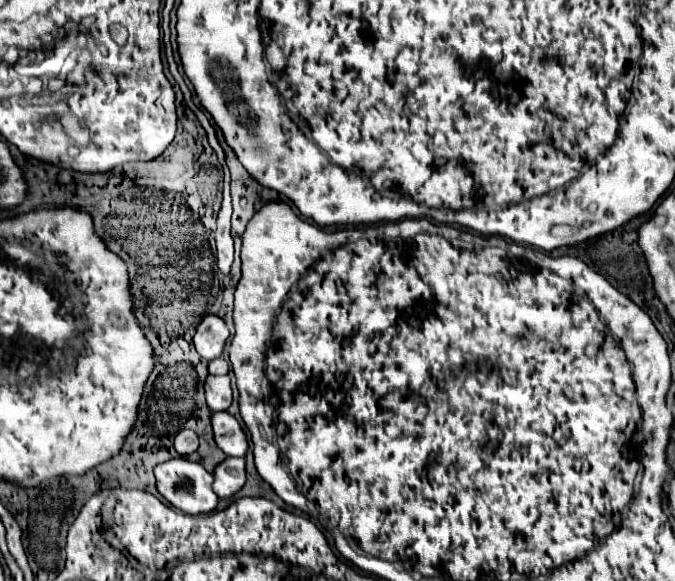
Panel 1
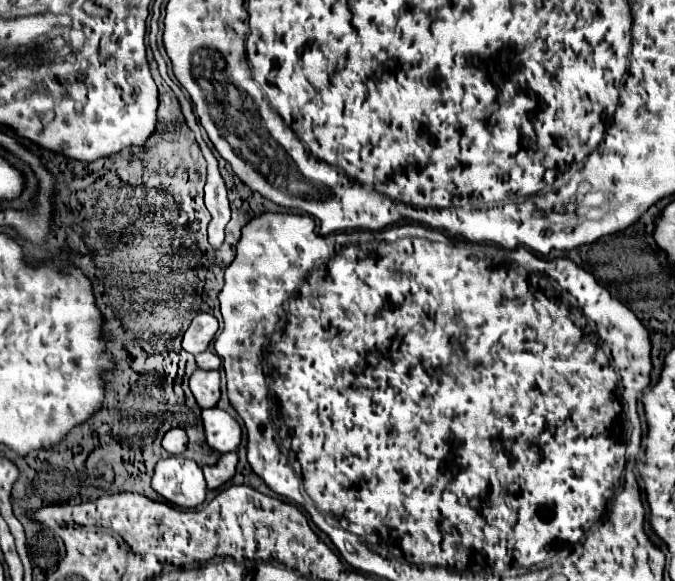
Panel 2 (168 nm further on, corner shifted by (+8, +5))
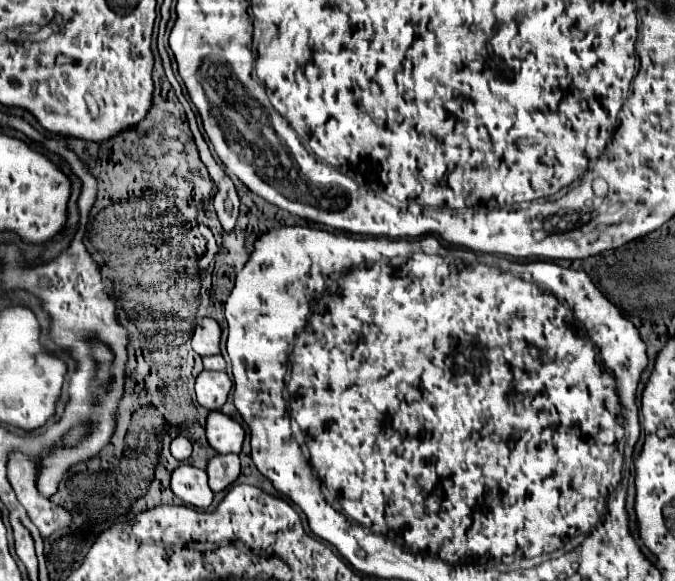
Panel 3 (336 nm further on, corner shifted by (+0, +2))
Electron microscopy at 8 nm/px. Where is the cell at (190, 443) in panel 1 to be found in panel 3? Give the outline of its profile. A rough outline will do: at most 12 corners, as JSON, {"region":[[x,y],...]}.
{"region":[[184,435],[172,439],[170,451],[178,461],[192,455],[192,443]]}

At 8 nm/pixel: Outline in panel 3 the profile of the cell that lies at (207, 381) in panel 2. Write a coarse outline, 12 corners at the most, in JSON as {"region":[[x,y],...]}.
{"region":[[202,371],[198,403],[220,409],[232,381],[224,371]]}

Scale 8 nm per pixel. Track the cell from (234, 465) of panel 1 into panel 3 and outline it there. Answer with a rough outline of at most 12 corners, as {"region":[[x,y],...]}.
{"region":[[216,455],[206,467],[214,493],[240,475],[238,455]]}

